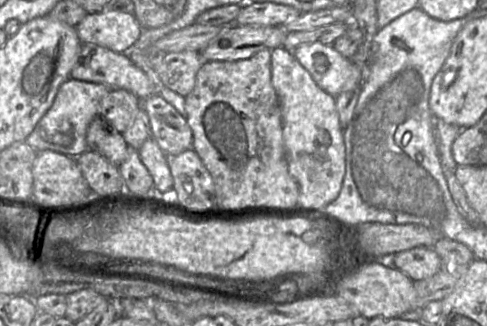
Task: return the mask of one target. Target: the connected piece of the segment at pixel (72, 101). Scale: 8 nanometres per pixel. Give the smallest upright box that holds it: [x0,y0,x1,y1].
[25,79,110,158]

